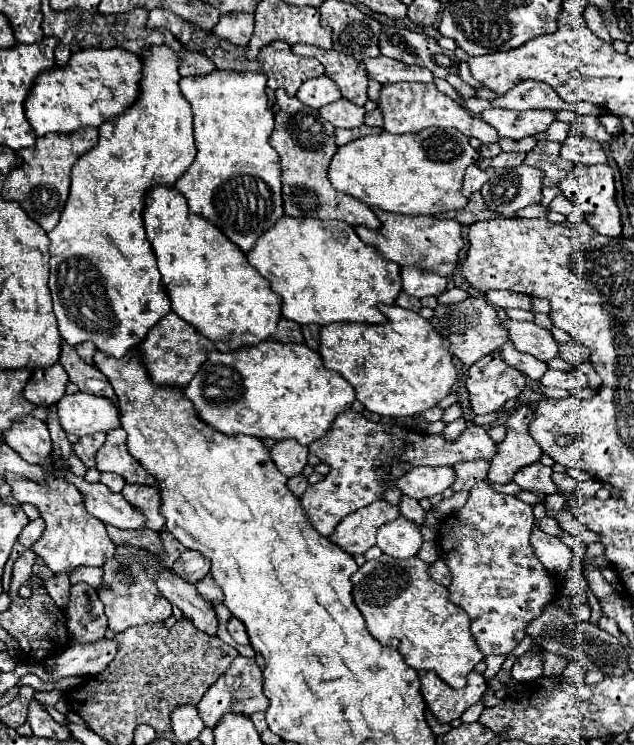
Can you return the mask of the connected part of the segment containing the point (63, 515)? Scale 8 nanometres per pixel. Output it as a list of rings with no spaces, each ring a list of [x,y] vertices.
[[[48,474],[44,484],[36,484],[28,478],[16,478],[8,484],[12,488],[12,496],[18,502],[30,502],[40,510],[40,516],[46,522],[46,530],[40,540],[32,546],[32,550],[46,562],[46,566],[54,574],[68,574],[78,566],[102,566],[106,558],[114,556],[116,546],[106,534],[106,524],[86,512],[84,496],[74,484],[54,474]]]

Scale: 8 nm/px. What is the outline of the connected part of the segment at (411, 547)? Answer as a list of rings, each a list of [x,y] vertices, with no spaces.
[[[404,516],[384,524],[378,530],[378,546],[386,554],[394,554],[394,558],[410,558],[416,556],[424,538],[420,526]]]

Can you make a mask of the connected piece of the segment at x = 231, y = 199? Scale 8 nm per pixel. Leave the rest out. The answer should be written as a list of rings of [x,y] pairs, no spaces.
[[[212,70],[210,74],[204,74],[204,76],[186,76],[180,80],[180,90],[184,94],[184,98],[190,102],[192,106],[192,112],[194,112],[194,140],[196,140],[196,158],[192,162],[192,166],[176,180],[176,188],[186,196],[188,200],[188,206],[190,206],[190,212],[194,214],[200,214],[204,216],[206,220],[210,220],[212,224],[216,224],[228,240],[232,240],[242,252],[248,252],[254,242],[260,238],[260,234],[264,234],[264,230],[268,230],[270,226],[274,226],[274,222],[278,222],[278,218],[282,218],[284,210],[282,210],[282,182],[280,182],[280,158],[278,158],[278,152],[268,144],[268,138],[274,130],[274,114],[268,106],[268,98],[266,98],[266,74],[262,72],[228,72],[228,70]]]

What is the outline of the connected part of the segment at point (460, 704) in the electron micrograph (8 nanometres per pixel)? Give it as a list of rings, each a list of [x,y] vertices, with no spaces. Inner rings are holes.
[[[420,670],[420,692],[428,704],[428,708],[436,714],[436,718],[446,724],[462,716],[466,708],[476,704],[486,692],[486,680],[482,674],[472,670],[468,674],[468,682],[464,688],[454,690],[434,670]]]

